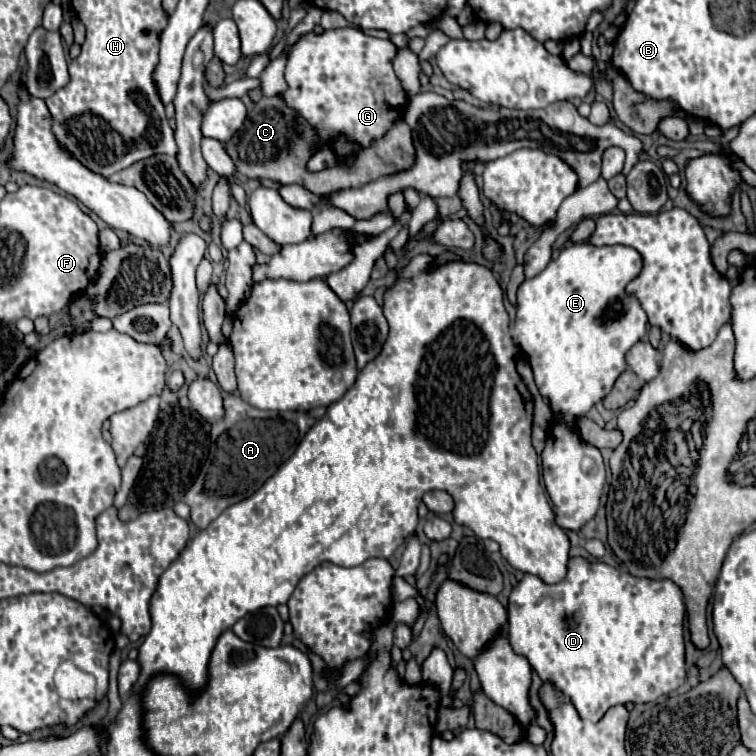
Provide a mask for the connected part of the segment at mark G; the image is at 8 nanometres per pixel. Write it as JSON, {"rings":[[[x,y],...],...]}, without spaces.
{"rings":[[[353,26],[325,30],[321,36],[307,32],[293,44],[285,66],[287,90],[281,92],[281,98],[315,130],[315,152],[307,160],[309,172],[355,160],[355,154],[347,158],[335,154],[331,144],[341,136],[349,144],[367,148],[373,140],[385,136],[395,122],[403,120],[405,108],[395,108],[393,104],[409,104],[409,98],[393,70],[395,56],[397,46],[391,40],[367,36]]]}

